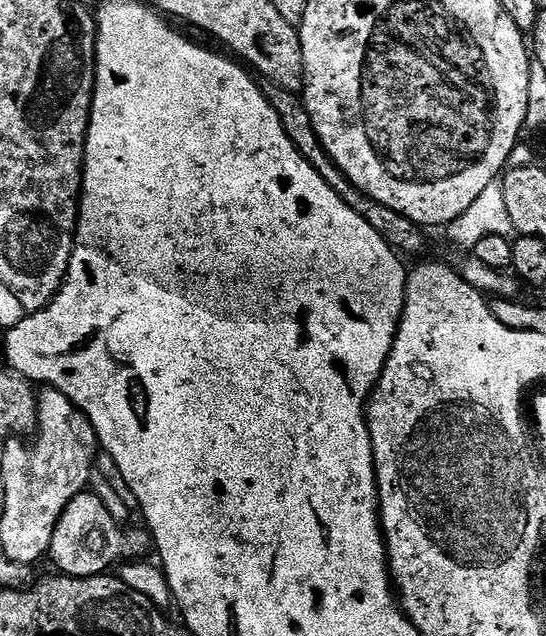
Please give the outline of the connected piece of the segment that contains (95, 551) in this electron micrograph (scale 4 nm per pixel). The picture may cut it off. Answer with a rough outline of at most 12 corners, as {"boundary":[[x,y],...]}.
{"boundary":[[95,493],[74,497],[54,529],[50,559],[75,579],[103,575],[128,536]]}

